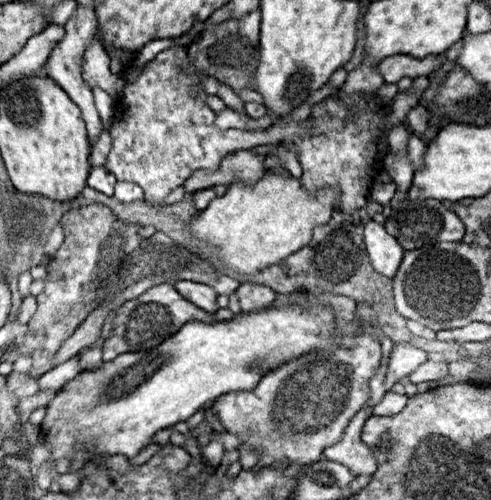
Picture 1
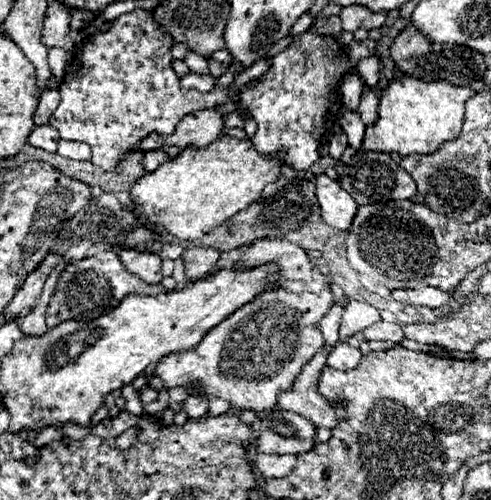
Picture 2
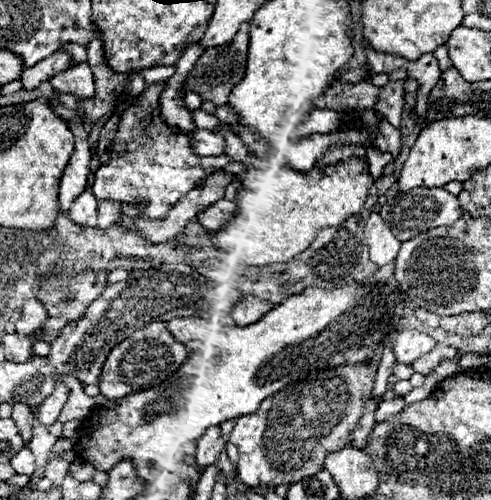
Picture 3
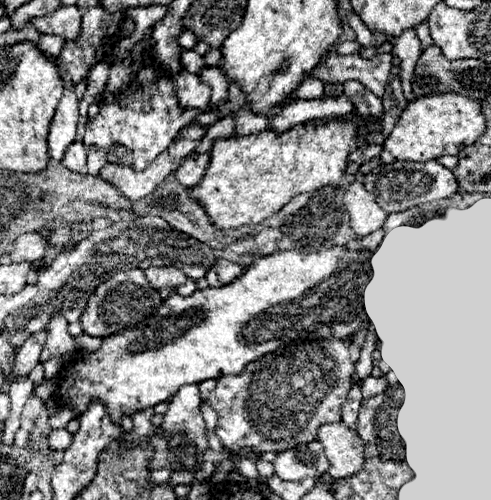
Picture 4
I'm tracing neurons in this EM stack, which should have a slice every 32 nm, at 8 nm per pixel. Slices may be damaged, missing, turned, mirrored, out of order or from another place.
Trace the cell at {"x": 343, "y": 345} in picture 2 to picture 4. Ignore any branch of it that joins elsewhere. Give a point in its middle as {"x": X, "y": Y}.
{"x": 373, "y": 385}

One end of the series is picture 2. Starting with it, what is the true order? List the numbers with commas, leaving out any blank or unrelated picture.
2, 1, 3, 4

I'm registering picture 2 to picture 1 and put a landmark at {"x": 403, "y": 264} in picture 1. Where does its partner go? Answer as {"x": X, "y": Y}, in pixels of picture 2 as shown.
{"x": 357, "y": 218}

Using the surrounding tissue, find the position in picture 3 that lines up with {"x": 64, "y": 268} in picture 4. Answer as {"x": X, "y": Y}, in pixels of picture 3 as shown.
{"x": 73, "y": 332}

